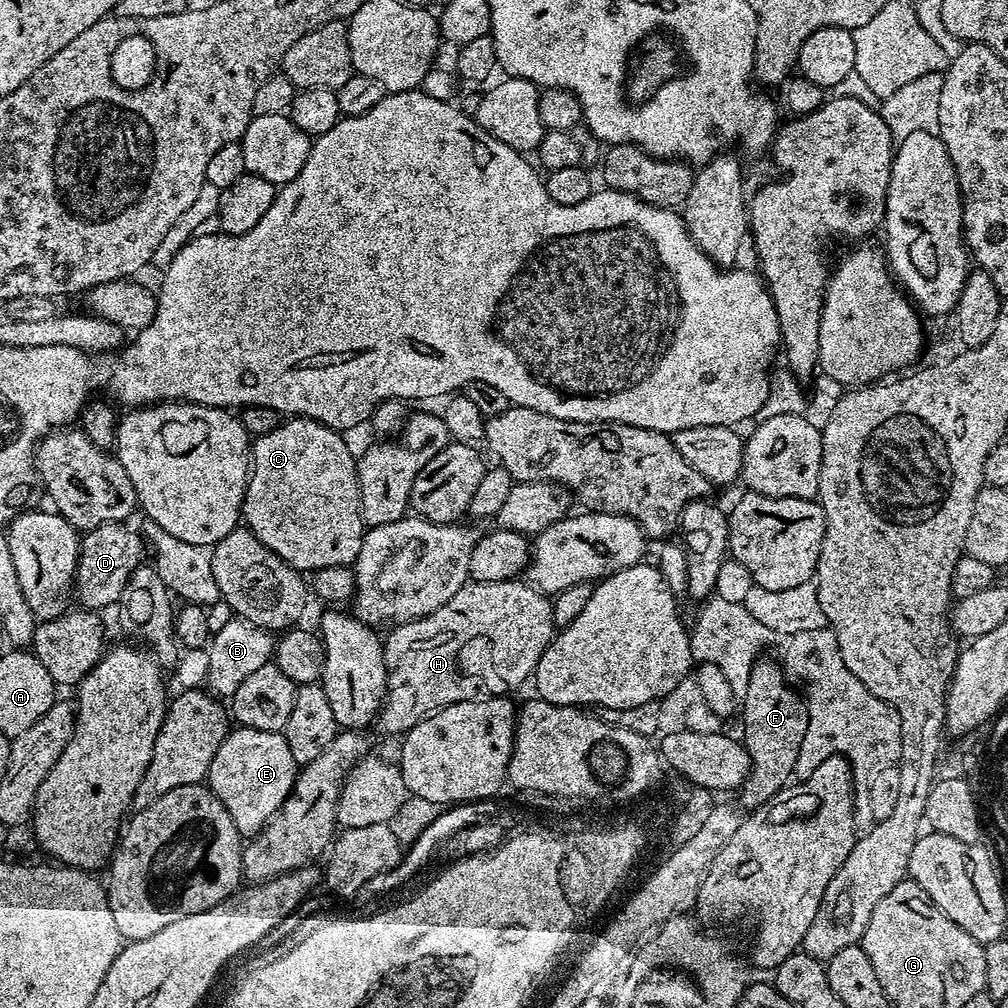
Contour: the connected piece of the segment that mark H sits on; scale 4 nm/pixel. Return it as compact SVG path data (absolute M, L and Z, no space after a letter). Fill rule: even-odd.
M520 578L502 582L469 582L454 594L454 598L450 598L450 602L446 602L446 606L438 606L434 614L391 629L382 640L388 691L384 693L378 717L381 730L403 734L419 720L451 704L512 694L527 676L529 679L535 673L538 658L542 658L552 640L552 603L535 584Z

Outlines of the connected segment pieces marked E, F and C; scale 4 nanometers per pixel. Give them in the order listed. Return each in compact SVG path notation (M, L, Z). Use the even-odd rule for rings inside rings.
M236 726L229 731L222 746L218 746L218 754L214 754L214 762L210 762L206 784L222 802L222 806L226 806L241 837L251 838L261 832L268 819L284 805L286 798L292 793L292 787L296 784L297 775L298 766L294 762L294 754L290 754L290 746L286 746L283 732L267 732Z
M760 658L751 668L747 688L740 698L742 734L740 741L751 760L751 770L741 784L740 802L751 810L760 808L789 785L795 773L798 751L808 725L807 703L790 688L783 669L767 658Z
M306 416L285 419L270 434L255 437L250 444L250 471L244 495L242 520L263 546L284 559L301 574L326 566L355 565L362 550L366 525L360 509L356 473L357 457L352 456L345 437Z

